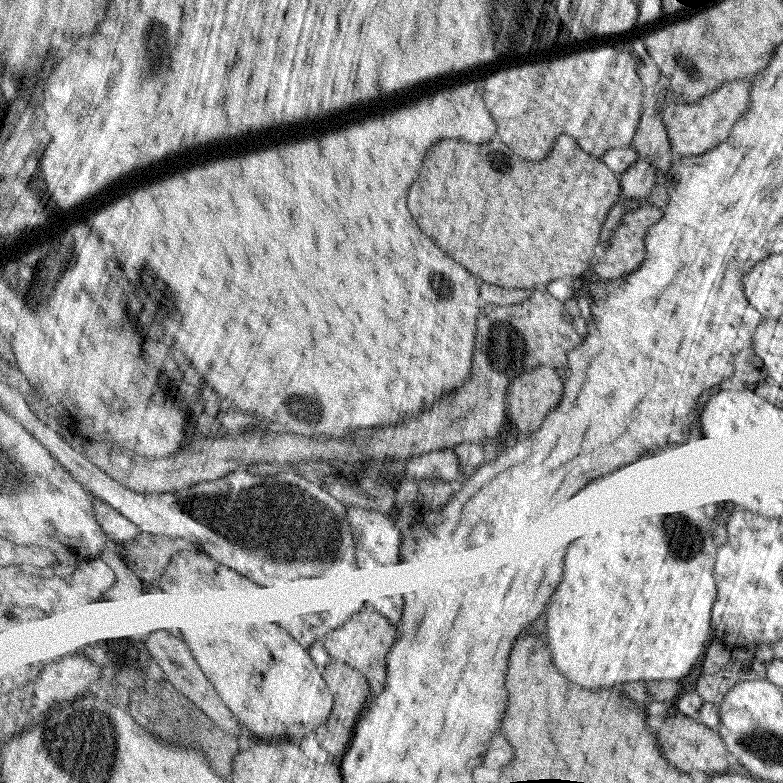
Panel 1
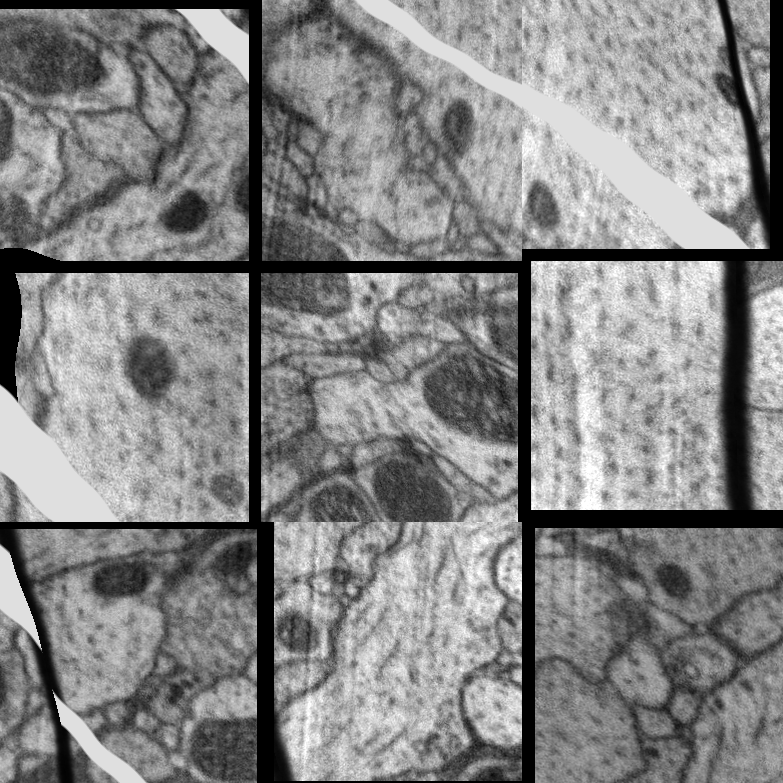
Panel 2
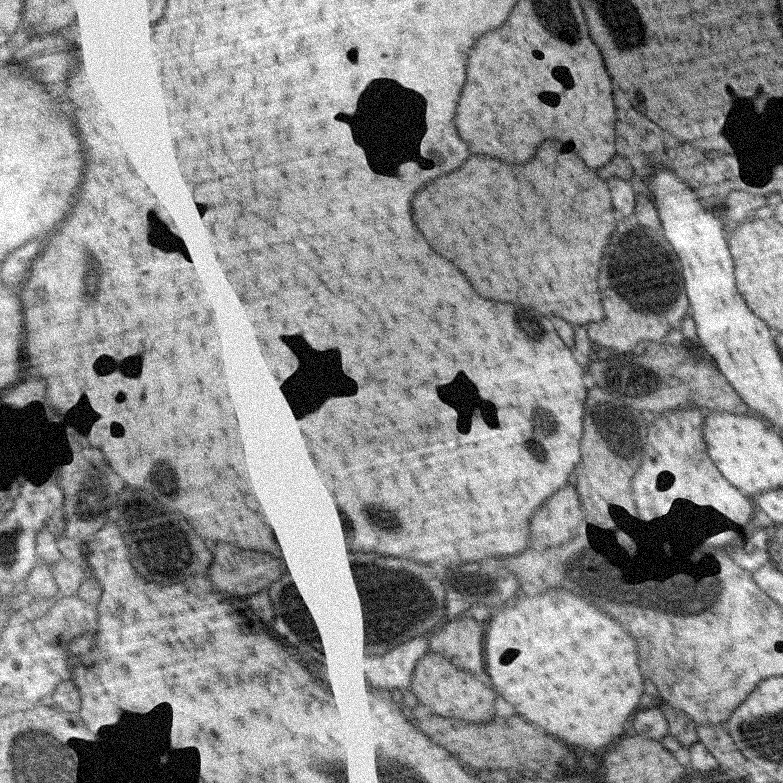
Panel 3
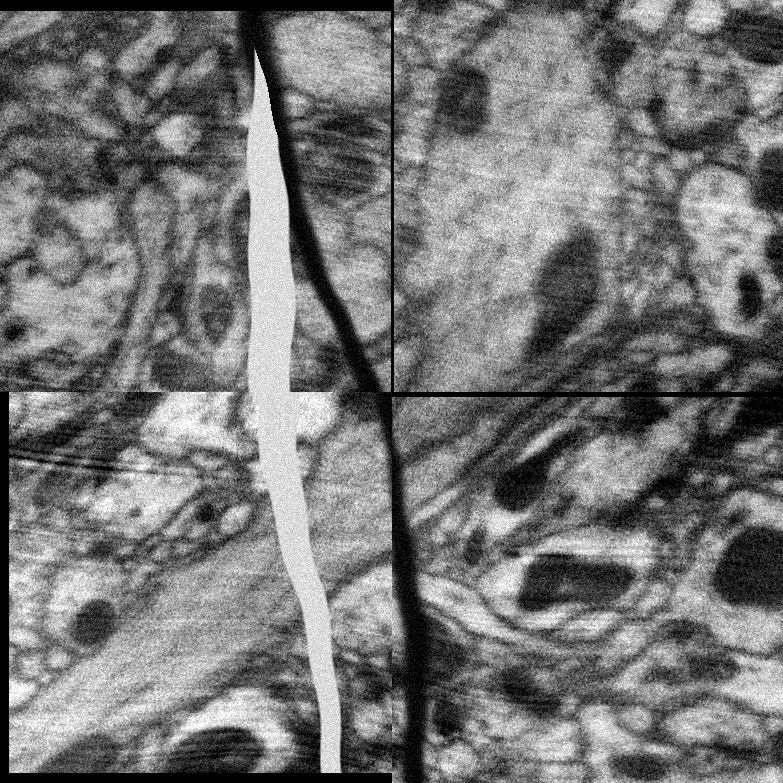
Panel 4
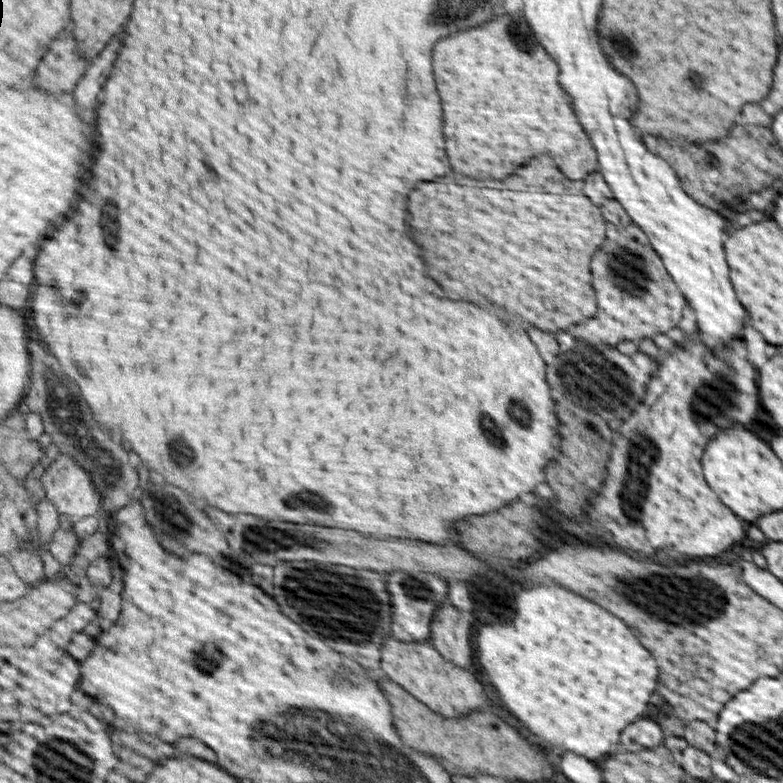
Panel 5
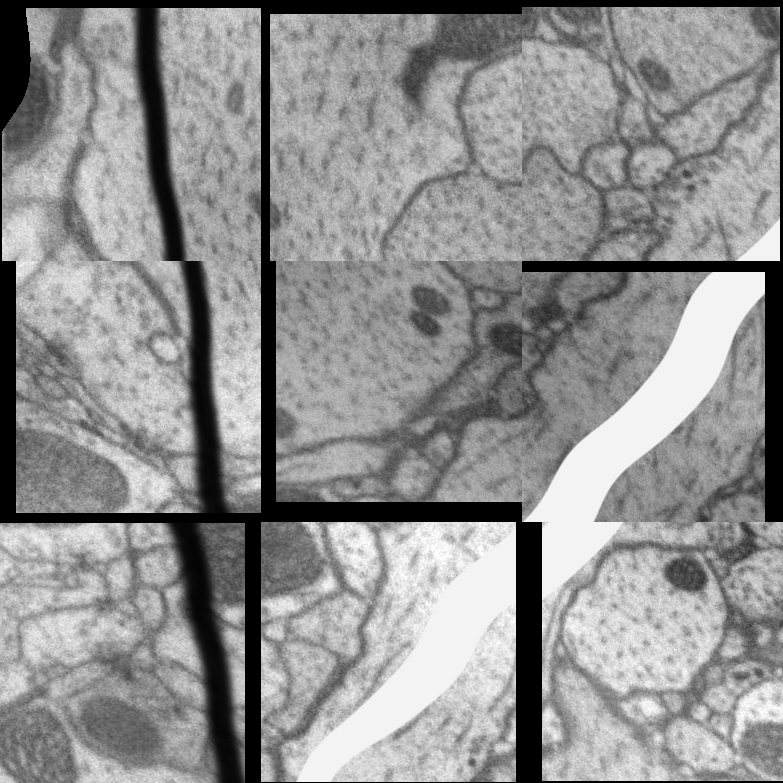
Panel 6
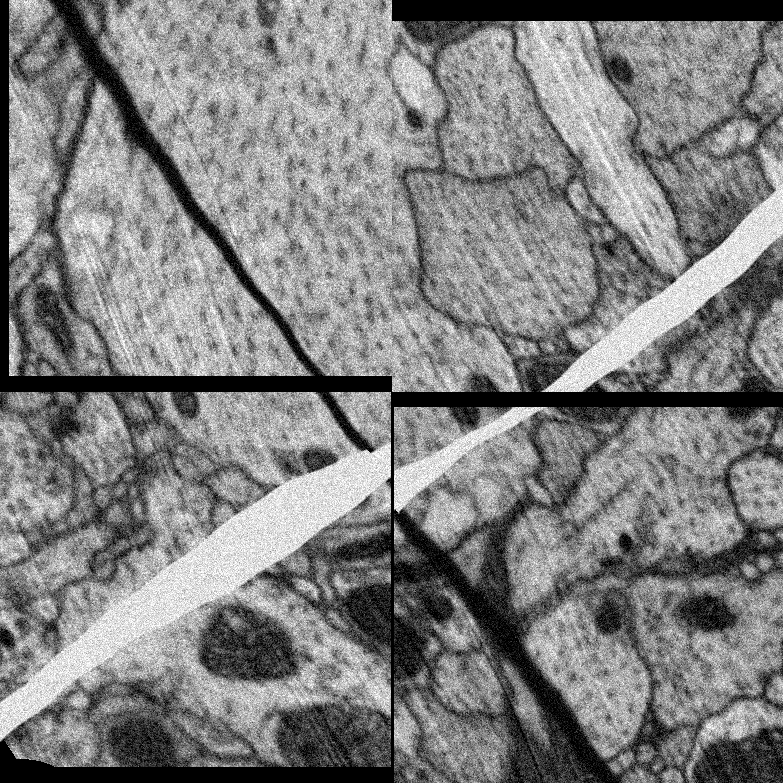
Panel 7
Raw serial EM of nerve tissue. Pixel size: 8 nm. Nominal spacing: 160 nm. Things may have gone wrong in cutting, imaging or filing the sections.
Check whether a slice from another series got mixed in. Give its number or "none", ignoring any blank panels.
4

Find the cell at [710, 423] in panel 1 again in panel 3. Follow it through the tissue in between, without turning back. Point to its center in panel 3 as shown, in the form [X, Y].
[755, 460]

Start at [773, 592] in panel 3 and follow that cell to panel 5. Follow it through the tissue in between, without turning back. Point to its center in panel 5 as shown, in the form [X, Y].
[762, 581]

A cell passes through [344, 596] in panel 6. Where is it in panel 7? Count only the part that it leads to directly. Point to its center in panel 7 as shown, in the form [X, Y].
[471, 683]

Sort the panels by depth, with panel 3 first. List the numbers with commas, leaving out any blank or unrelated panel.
3, 5, 7, 2, 6, 1

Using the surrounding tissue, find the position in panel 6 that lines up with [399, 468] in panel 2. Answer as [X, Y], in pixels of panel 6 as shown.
[99, 699]

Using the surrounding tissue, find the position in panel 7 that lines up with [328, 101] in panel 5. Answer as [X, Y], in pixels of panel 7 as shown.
[342, 54]

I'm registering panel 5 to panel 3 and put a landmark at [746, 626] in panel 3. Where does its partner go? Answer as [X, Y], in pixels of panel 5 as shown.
[737, 640]

